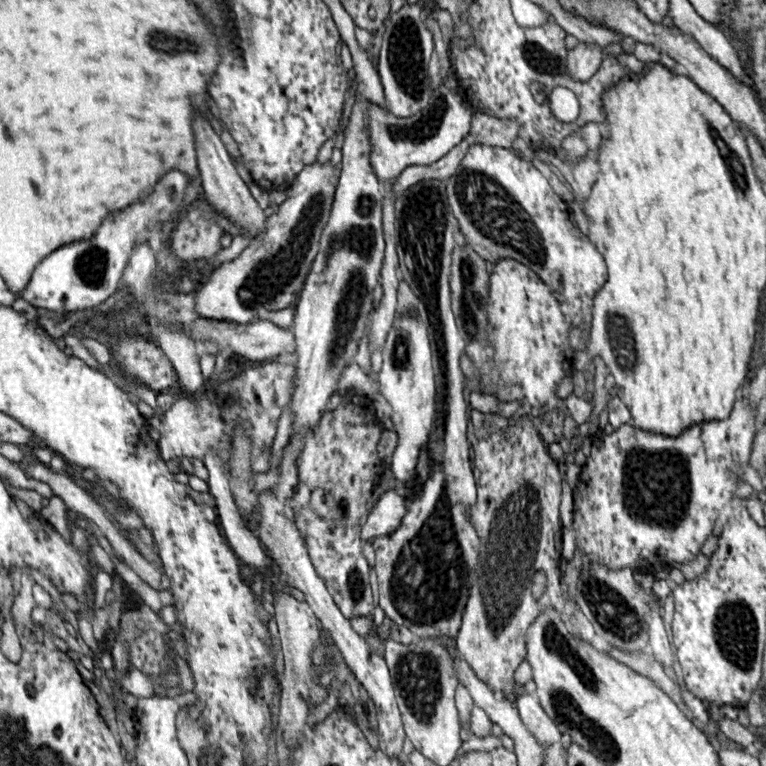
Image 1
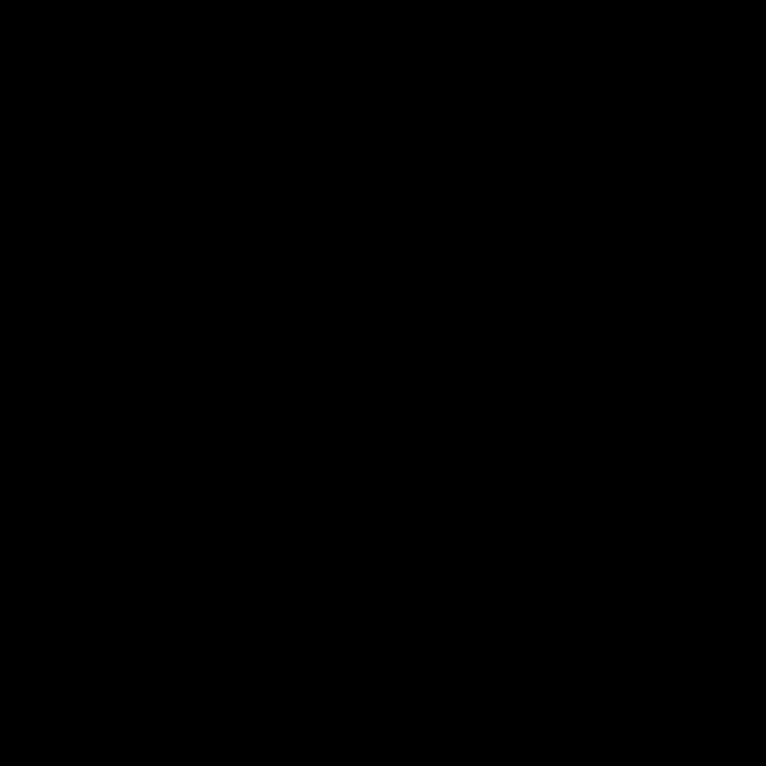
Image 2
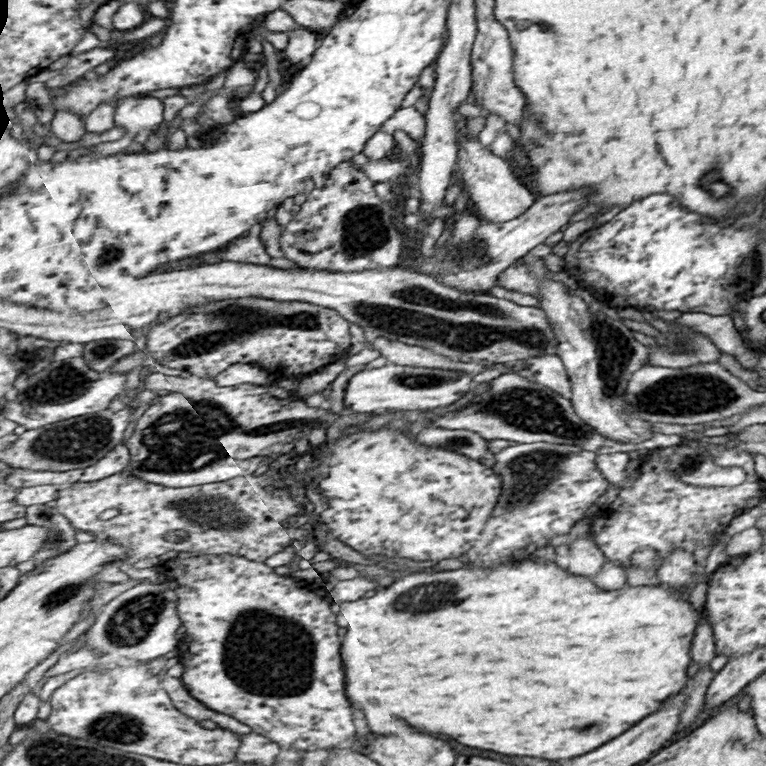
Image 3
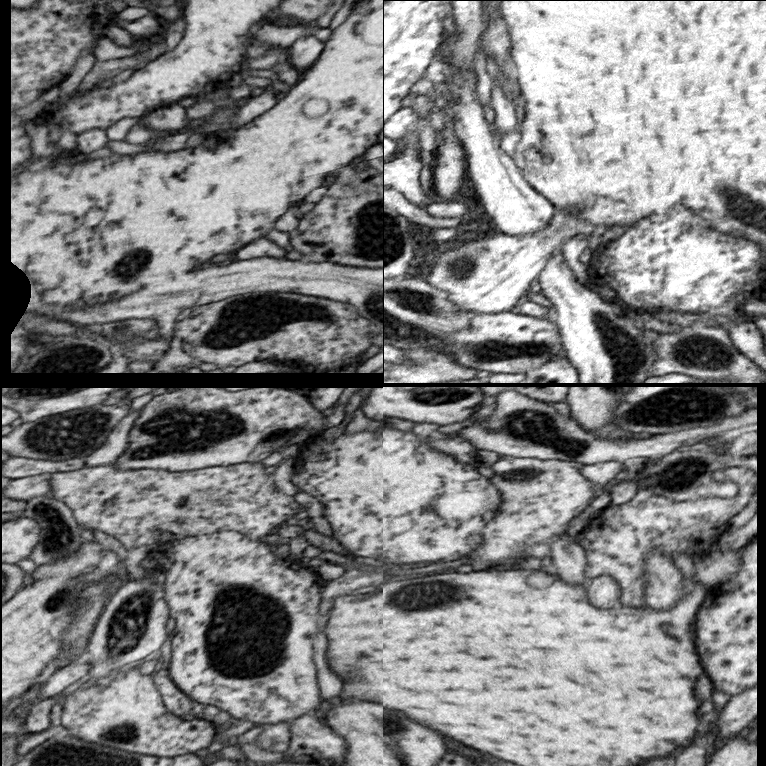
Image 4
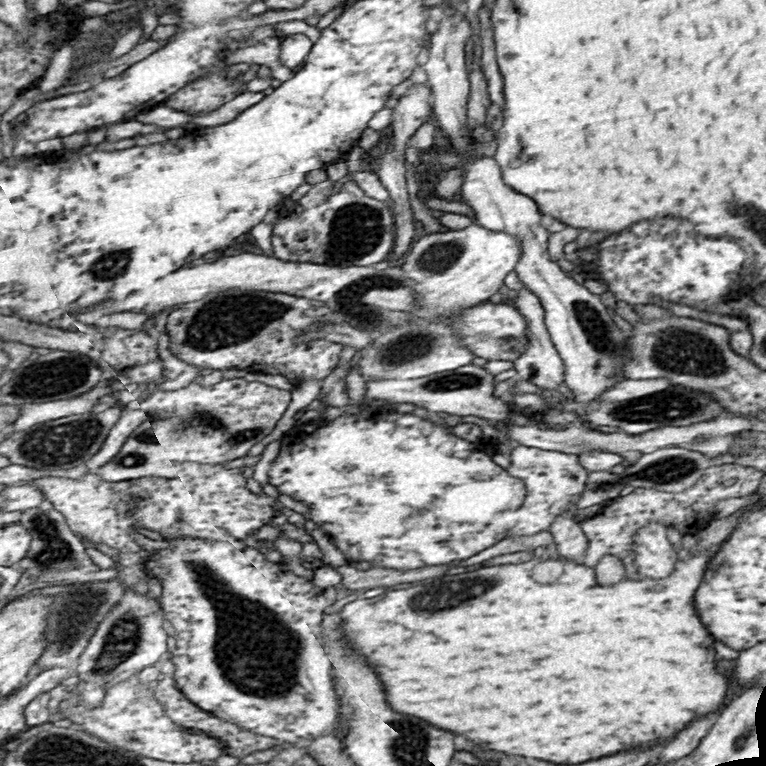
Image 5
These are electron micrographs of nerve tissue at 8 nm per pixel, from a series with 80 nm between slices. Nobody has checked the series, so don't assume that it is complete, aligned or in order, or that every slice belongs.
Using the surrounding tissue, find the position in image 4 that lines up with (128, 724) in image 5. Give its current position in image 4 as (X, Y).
(125, 722)

